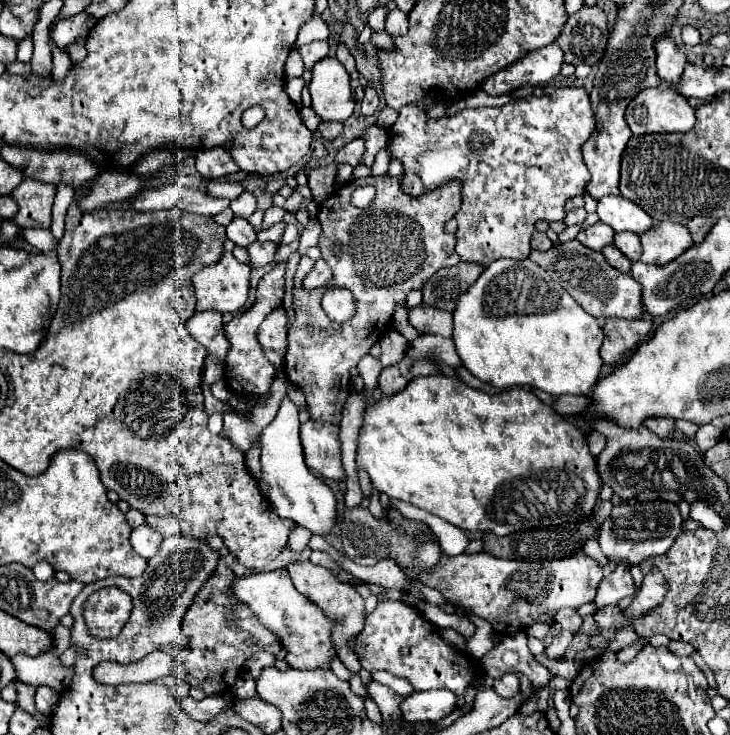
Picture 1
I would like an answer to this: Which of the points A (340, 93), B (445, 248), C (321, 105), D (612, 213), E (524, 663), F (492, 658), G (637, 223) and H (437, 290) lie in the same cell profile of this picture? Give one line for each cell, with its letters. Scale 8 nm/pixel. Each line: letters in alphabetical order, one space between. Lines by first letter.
A C
B
D G
E F
H

